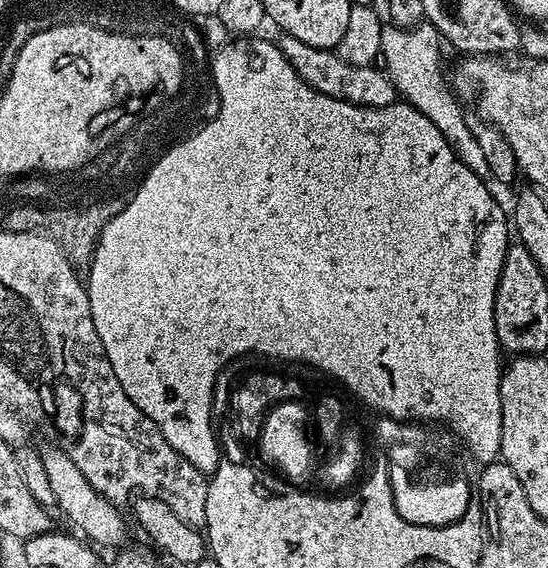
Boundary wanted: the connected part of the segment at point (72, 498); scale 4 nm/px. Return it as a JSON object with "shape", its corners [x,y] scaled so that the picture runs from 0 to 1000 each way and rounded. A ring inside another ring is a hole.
{"shape":[[[86,785],[77,787],[75,798],[82,831],[89,836],[89,852],[97,859],[104,898],[109,898],[161,947],[153,947],[161,956],[172,958],[175,963],[223,963],[230,956],[224,952],[232,947],[232,919],[217,907],[219,893],[184,873],[177,866],[177,859],[170,859],[170,852],[162,852],[162,845],[155,845],[155,831],[148,831],[148,824],[141,824],[141,817],[130,808],[122,792]]]}

